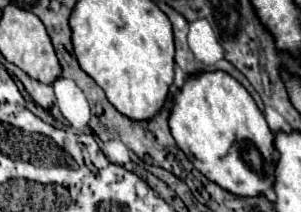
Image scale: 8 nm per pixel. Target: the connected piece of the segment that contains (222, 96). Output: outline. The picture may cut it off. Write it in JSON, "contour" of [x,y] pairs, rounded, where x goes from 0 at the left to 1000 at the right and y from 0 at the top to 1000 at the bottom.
{"contour":[[[751,335],[631,354],[578,448],[558,590],[585,684],[638,778],[738,892],[784,920],[850,920],[904,882],[910,627],[831,439]]]}

